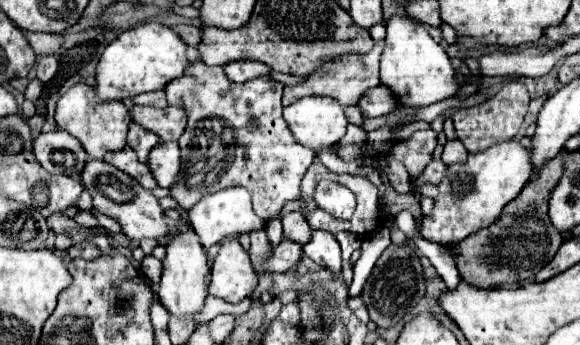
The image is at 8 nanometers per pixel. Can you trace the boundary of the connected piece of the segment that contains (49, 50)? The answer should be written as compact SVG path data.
M24 32L30 46L34 48L36 54L42 56L56 56L64 38L60 34L36 34L36 32Z

